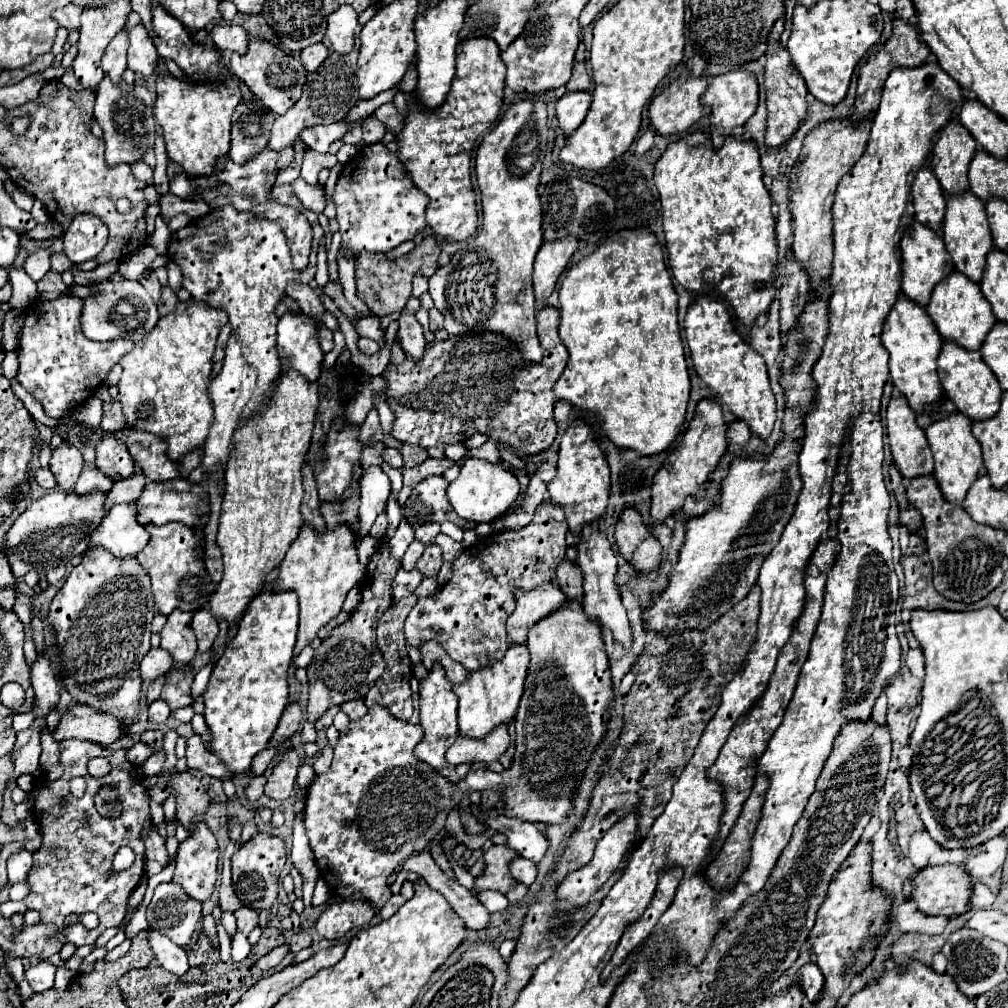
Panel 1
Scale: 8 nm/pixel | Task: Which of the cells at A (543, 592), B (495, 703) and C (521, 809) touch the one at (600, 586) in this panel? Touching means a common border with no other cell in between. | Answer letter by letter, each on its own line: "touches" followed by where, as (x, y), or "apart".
A: apart
B: apart
C: touches (587, 615)

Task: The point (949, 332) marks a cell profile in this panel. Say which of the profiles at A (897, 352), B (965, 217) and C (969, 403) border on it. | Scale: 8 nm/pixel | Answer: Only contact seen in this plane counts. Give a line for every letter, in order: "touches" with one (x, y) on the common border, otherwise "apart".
A: touches (933, 323)
B: touches (967, 277)
C: touches (960, 345)

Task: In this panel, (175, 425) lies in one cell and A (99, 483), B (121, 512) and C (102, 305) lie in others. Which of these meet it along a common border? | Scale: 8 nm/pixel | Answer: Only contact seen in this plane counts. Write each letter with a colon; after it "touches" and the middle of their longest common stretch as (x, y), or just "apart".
A: apart
B: apart
C: touches (149, 331)

